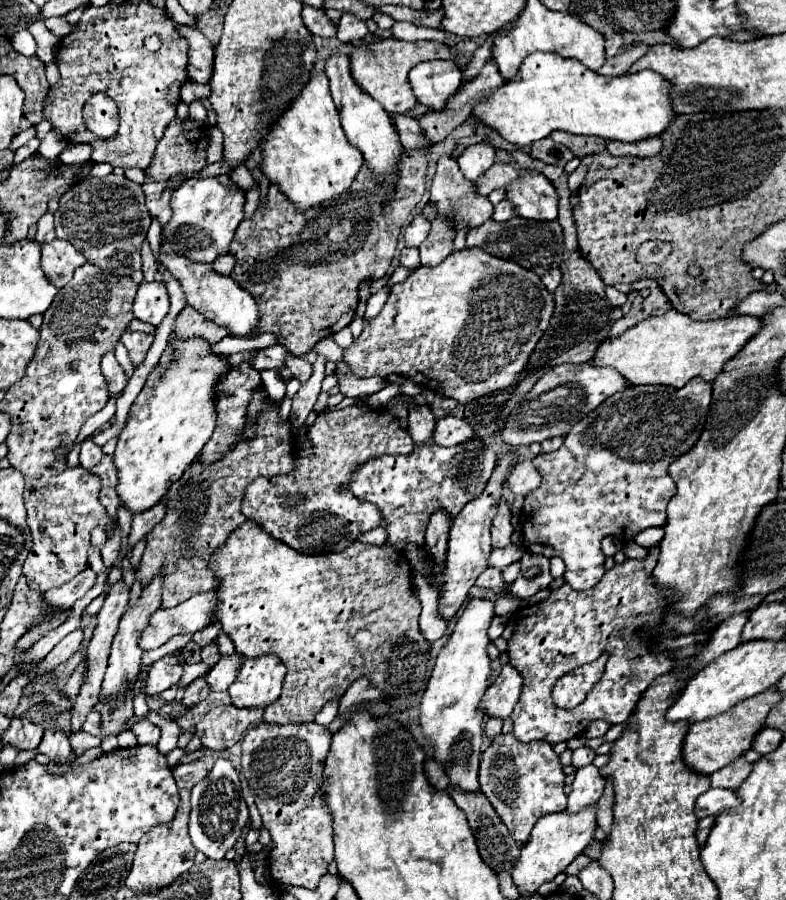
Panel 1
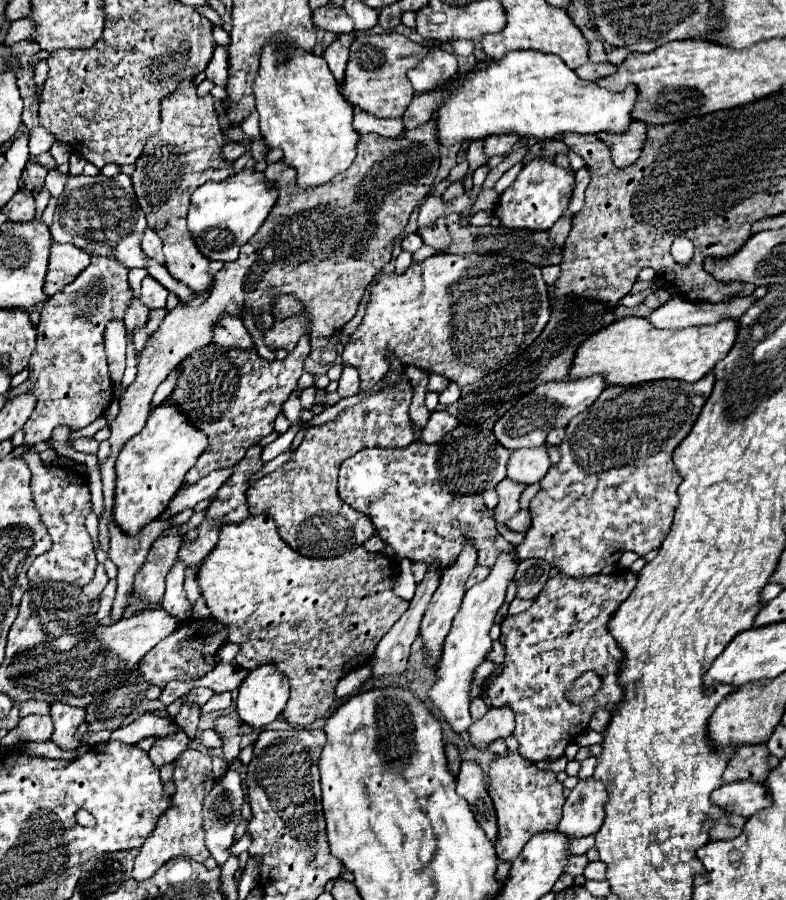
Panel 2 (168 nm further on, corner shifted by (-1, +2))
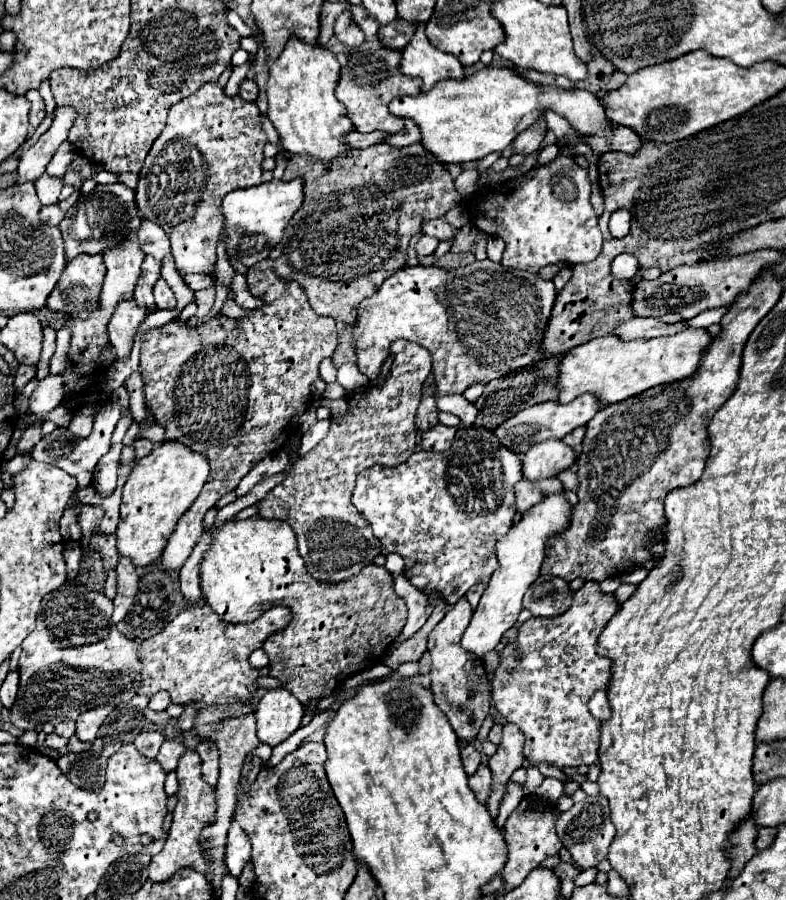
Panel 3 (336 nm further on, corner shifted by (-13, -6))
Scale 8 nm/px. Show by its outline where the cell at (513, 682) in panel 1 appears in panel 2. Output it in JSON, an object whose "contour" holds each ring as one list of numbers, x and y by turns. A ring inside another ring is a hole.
{"contour":[[505,704,499,708,495,706,487,708,487,714,471,724,469,734,471,734,471,742,477,748,485,748,489,746,491,740,507,738,509,734,513,734,513,728,515,728,513,710,509,708,509,704]]}

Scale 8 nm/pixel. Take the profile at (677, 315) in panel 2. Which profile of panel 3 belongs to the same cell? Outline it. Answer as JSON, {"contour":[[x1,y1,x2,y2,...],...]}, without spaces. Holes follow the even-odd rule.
{"contour":[[631,318,617,326,613,334,621,340,635,340,635,338,653,338,653,336,665,336,665,334,677,334,683,328,687,328,685,322,677,324,663,324,659,318]]}

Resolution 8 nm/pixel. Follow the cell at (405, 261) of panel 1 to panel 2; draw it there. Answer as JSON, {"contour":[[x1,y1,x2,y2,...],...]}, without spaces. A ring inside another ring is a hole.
{"contour":[[407,234,405,238,403,238,403,242,401,242,401,248,405,250,405,252,417,252,419,248,423,246,423,240,421,240,421,236,419,234]]}

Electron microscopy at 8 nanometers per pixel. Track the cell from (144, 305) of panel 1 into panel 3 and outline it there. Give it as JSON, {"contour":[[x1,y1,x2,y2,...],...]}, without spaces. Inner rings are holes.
{"contour":[[163,278,157,280,157,284,153,288,153,294,155,294,155,304,159,308,163,308,163,310,173,310,175,308,175,304,177,304,175,294,173,294,173,290,169,288,169,284]]}

